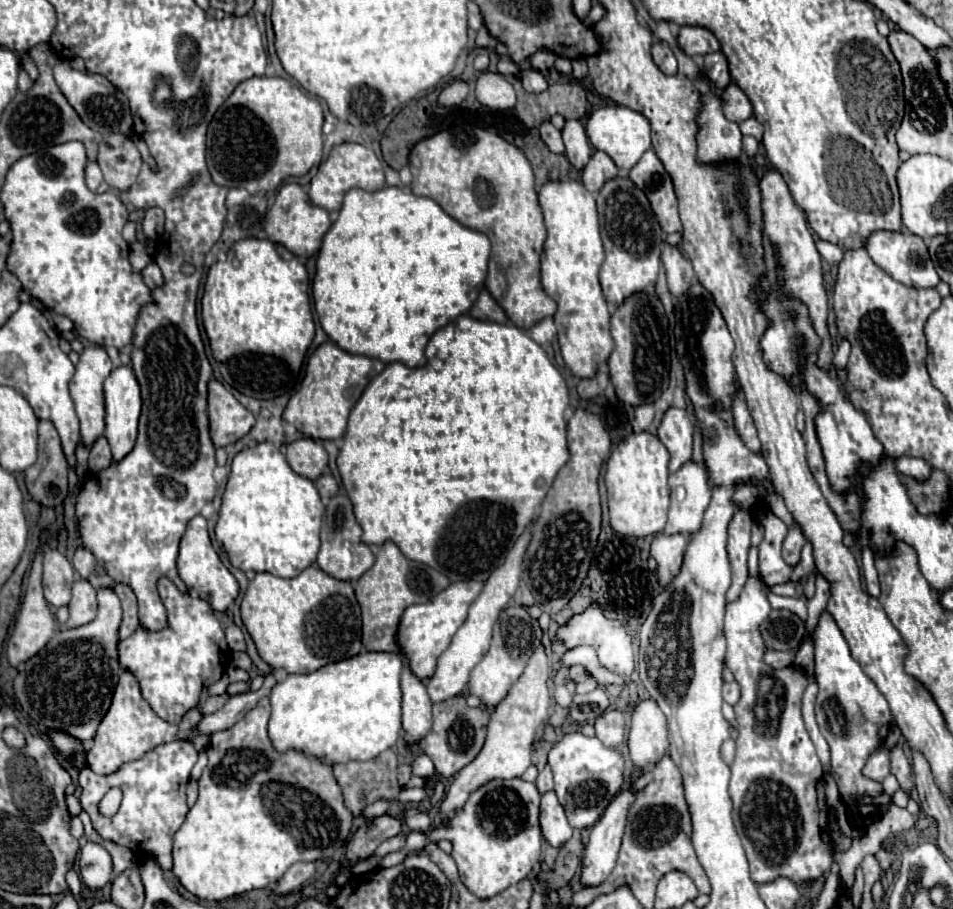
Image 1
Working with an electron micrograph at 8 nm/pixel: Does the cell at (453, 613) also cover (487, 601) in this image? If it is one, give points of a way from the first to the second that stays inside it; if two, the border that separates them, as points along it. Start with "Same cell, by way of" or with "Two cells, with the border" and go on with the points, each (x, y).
Two cells, with the border (426, 681), (430, 680), (435, 674), (439, 657), (451, 644), (451, 639), (459, 630), (459, 627), (466, 621), (469, 607), (481, 594), (484, 582)

